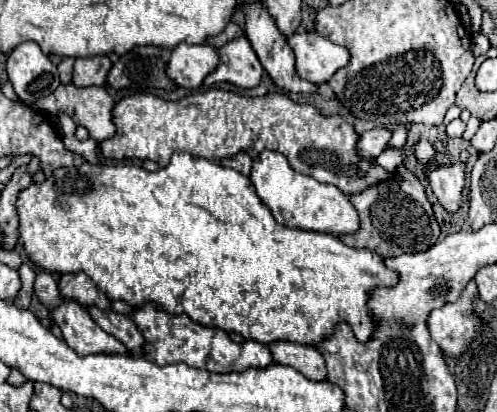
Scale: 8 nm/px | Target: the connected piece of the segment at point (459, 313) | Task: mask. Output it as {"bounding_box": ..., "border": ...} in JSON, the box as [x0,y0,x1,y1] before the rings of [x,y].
{"bounding_box":[429,281,481,357],"border":[[[469,281],[459,301],[449,303],[443,309],[437,309],[429,315],[431,337],[439,343],[443,355],[459,357],[475,337],[475,331],[481,325],[481,321],[473,317],[471,307],[475,293],[477,285],[475,281]]]}

